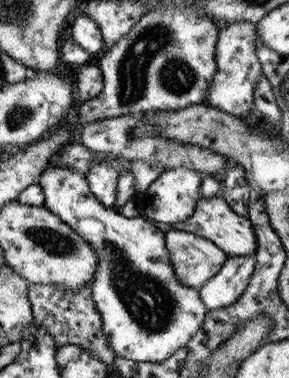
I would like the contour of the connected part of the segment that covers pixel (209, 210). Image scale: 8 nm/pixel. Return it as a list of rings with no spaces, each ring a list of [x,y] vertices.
[[[214,196],[210,199],[200,198],[196,201],[194,213],[178,223],[170,224],[171,228],[178,231],[190,232],[202,236],[218,246],[228,256],[250,255],[256,251],[256,234],[247,216],[240,216],[232,211],[222,197]]]

